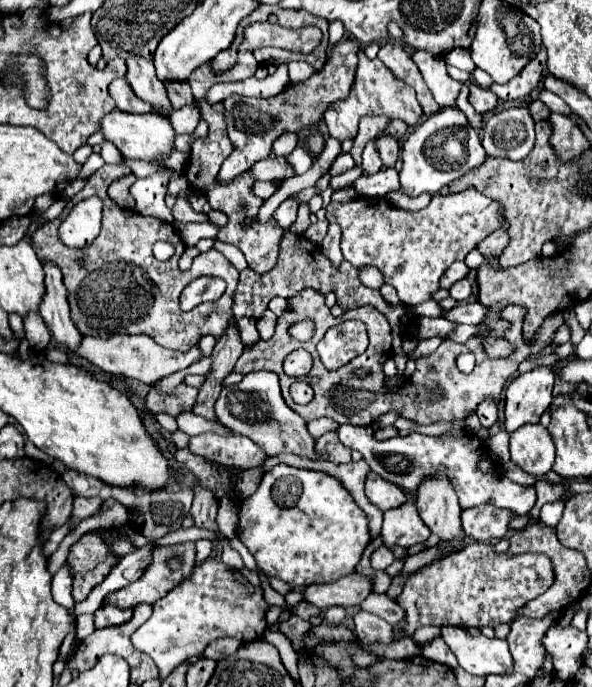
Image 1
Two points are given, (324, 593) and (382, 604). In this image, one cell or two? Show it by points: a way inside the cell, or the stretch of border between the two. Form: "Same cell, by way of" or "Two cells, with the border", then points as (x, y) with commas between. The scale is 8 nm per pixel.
Two cells, with the border (358, 608), (358, 606), (373, 592)

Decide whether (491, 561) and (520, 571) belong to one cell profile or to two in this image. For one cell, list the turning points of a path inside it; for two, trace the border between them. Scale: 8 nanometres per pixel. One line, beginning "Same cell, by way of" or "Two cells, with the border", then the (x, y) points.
Same cell, by way of (507, 563)

